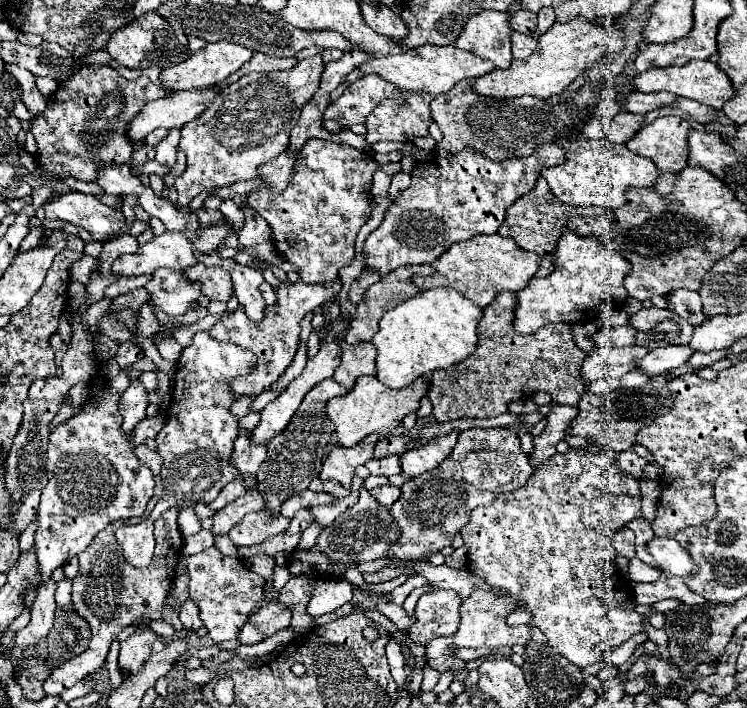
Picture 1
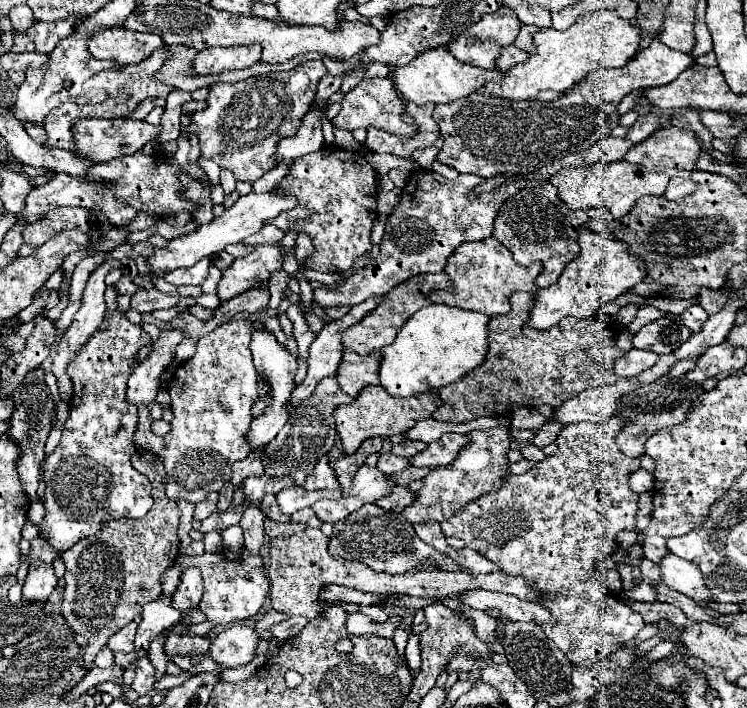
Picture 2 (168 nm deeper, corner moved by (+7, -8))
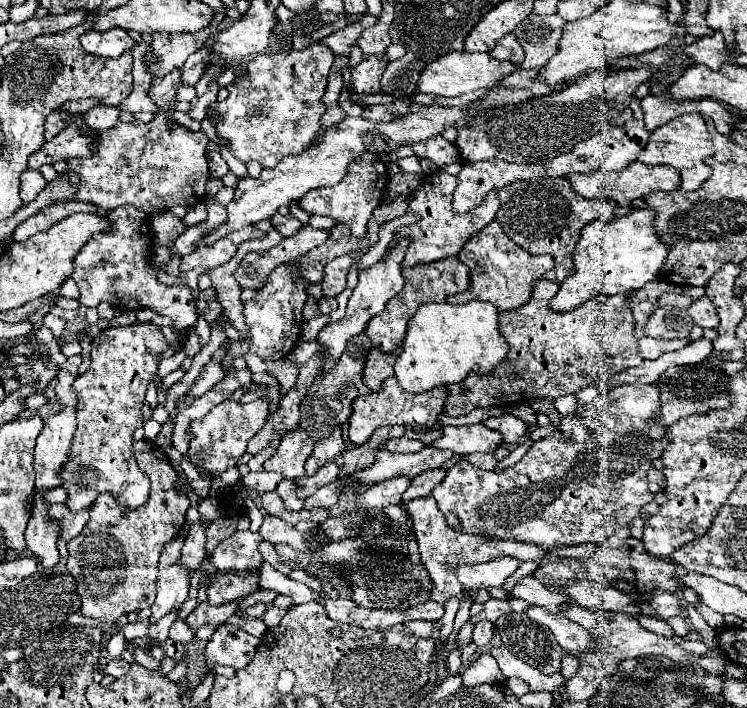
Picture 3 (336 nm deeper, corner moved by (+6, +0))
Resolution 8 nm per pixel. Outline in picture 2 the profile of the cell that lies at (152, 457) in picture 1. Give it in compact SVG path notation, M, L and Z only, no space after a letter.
M139 449L133 453L131 463L139 463L139 469L145 469L143 463L147 463L147 479L153 485L155 499L151 511L143 519L109 521L101 533L81 539L77 545L73 545L73 549L61 555L67 567L67 587L63 593L61 613L73 631L89 639L83 649L83 667L87 671L93 669L93 659L101 647L105 647L109 637L141 615L145 603L161 597L163 571L167 571L179 555L177 525L181 511L165 497L165 469L161 459L155 453Z

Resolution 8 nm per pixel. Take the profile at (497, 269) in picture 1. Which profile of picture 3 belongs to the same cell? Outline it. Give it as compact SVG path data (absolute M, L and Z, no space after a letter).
M492 221L480 233L476 233L458 253L458 259L470 269L470 289L462 295L450 295L448 303L460 305L472 299L484 299L494 303L500 311L518 309L520 305L528 303L534 281L542 279L542 275L554 267L554 259L550 255L530 255L528 251L518 247L502 231L502 225L498 221Z

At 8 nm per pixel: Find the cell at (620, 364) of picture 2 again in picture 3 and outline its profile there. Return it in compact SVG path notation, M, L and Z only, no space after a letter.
M690 336L672 340L642 337L638 349L640 349L640 355L642 355L643 359L654 360L667 352L677 351L683 348L690 343L690 341L692 341Z

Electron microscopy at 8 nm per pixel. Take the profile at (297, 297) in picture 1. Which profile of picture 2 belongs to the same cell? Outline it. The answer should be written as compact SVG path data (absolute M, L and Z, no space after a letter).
M419 169L409 175L407 185L403 187L401 201L395 211L389 215L385 223L385 235L379 245L377 259L355 271L345 283L339 287L315 289L313 301L321 307L335 305L357 305L371 297L381 297L389 293L395 285L405 279L421 273L441 273L447 257L465 241L483 241L493 233L493 221L501 203L513 193L533 187L527 179L513 177L509 183L501 183L499 187L479 193L473 197L473 189L481 185L483 179L477 175L459 175L457 179L445 179L435 171Z

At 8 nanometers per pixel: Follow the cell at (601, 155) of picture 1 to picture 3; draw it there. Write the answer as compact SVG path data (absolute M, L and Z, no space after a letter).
M634 161L622 171L608 171L608 173L598 171L598 173L590 173L590 175L582 175L582 177L568 177L568 181L580 197L588 197L588 199L606 197L606 199L614 199L618 205L626 205L652 191L676 191L680 187L680 173L674 167L664 167L664 165L648 167L640 161Z

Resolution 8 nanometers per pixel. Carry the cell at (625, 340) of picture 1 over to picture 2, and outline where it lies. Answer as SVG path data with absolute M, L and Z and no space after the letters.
M647 305L647 307L641 307L639 309L639 313L635 315L635 319L629 323L629 333L631 335L635 335L643 325L647 325L649 321L655 321L655 319L659 319L659 317L663 317L665 315L665 311L659 311L659 309L655 309L655 307L651 307L651 305Z

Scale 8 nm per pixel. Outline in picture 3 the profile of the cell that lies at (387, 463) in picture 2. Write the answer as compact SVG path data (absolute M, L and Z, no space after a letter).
M408 437L392 439L392 441L388 443L388 449L390 449L390 451L396 451L396 453L418 453L422 447L424 447L422 441L408 439Z

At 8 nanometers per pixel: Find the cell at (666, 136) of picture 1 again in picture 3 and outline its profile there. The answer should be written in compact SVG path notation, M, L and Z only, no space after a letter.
M690 113L686 117L678 117L658 129L652 131L650 141L646 149L638 155L638 161L646 165L672 165L680 171L682 175L682 191L696 191L712 173L712 169L704 163L706 157L714 155L714 145L712 137L706 129L706 121L702 119L700 113Z

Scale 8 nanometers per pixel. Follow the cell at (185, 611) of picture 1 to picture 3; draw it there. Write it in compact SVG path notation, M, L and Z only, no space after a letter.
M196 521L190 531L188 531L188 537L184 541L184 547L182 547L182 565L188 565L190 567L190 573L196 573L202 559L206 557L206 549L204 549L204 543L206 543L206 527L208 523L206 521Z

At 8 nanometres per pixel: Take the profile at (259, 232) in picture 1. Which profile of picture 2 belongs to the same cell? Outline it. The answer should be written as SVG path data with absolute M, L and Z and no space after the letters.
M263 225L261 231L257 231L253 237L247 237L243 243L245 245L251 245L251 247L257 247L257 245L275 245L279 243L281 239L285 237L285 233L281 229L277 229L275 225Z

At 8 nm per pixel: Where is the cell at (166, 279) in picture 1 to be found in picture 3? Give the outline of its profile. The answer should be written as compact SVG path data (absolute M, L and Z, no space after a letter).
M254 225L244 227L240 231L234 231L226 237L222 237L220 241L206 245L204 249L196 249L196 251L183 256L180 262L180 271L187 272L198 266L210 267L210 269L218 267L236 255L236 249L242 241L258 239L258 237L264 237L264 233L256 231Z

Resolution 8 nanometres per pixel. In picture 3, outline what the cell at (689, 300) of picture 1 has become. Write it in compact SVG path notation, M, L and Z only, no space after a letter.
M700 297L698 301L694 301L694 305L688 309L688 315L694 319L696 325L700 325L704 329L716 329L720 323L716 309L708 297Z

